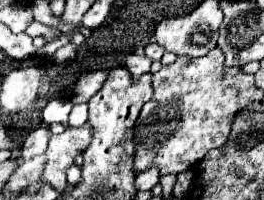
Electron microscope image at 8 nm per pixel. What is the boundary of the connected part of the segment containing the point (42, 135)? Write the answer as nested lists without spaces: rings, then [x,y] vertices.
[[[37,127],[37,129],[33,129],[33,131],[27,135],[27,139],[25,139],[23,147],[21,147],[21,161],[29,161],[29,159],[45,153],[49,137],[51,137],[51,131],[49,131],[47,127]]]

